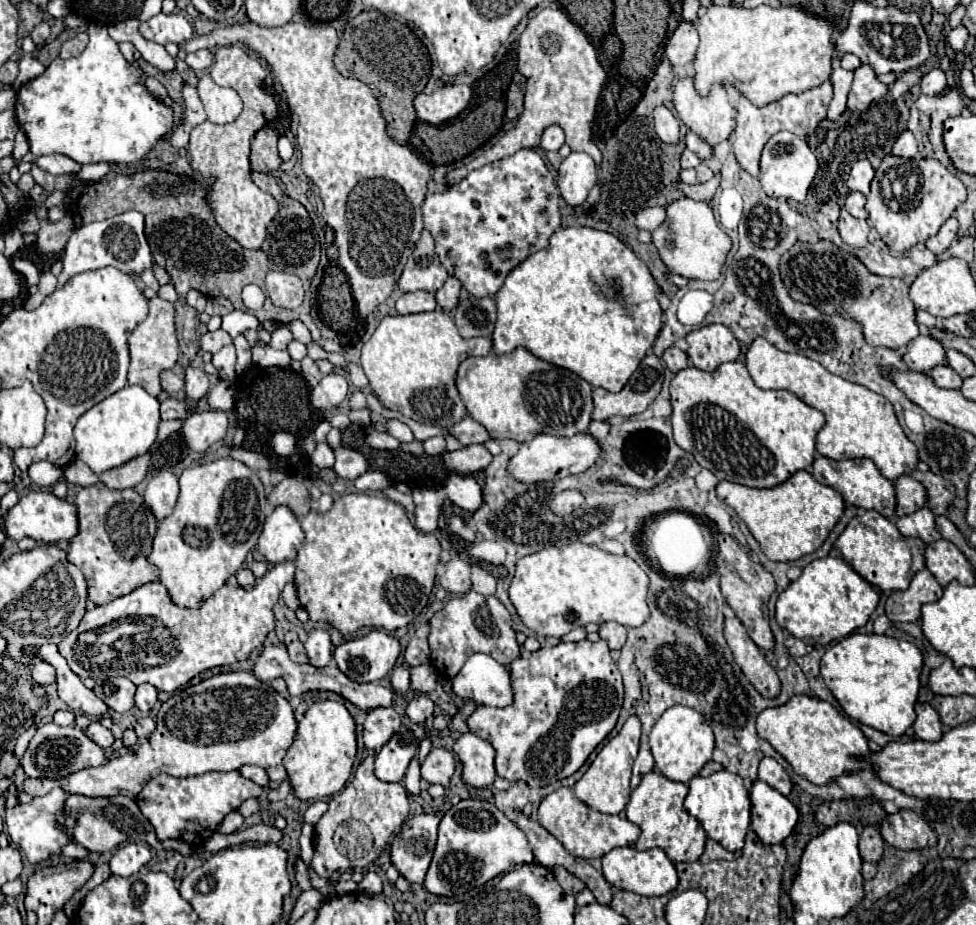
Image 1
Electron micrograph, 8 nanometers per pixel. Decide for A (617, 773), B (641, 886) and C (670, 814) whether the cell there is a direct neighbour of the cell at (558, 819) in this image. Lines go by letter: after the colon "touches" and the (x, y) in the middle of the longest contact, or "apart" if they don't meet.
A: touches (591, 806)
B: touches (614, 848)
C: touches (634, 824)

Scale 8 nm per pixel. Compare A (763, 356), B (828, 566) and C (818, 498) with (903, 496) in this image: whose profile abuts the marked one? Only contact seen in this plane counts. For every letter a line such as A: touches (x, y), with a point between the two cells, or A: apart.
A: touches (901, 476)
B: apart
C: apart

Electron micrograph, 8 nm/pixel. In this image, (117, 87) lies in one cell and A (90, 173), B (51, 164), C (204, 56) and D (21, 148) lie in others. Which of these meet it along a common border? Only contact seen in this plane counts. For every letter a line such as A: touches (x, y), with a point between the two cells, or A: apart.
A: touches (98, 162)
B: touches (62, 154)
C: apart
D: touches (26, 138)

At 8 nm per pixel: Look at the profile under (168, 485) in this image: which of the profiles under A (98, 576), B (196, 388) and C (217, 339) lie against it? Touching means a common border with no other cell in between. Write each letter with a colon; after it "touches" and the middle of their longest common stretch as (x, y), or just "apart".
A: touches (148, 506)
B: apart
C: apart

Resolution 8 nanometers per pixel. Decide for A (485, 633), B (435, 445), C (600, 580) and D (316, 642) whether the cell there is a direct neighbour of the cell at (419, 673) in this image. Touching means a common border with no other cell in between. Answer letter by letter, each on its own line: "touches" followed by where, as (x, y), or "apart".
A: touches (434, 667)
B: apart
C: apart
D: apart

